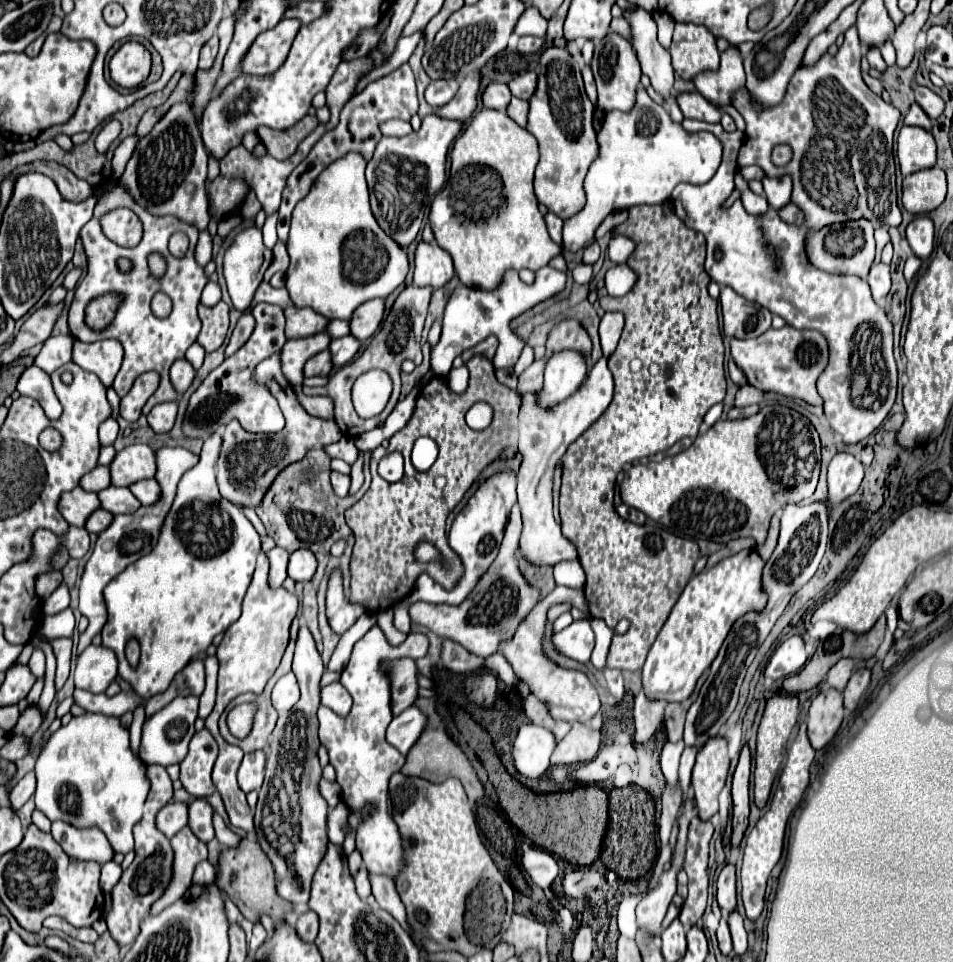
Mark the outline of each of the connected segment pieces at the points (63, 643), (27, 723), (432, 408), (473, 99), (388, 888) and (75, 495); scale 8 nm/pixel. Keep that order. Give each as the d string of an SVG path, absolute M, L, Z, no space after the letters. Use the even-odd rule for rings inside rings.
M55 639L49 641L53 645L55 657L57 657L57 677L55 677L55 687L57 691L63 687L63 683L69 677L69 661L71 661L71 647L73 647L73 639Z
M29 705L17 719L15 727L9 731L9 737L13 735L23 735L27 741L33 739L33 735L37 733L37 729L41 727L41 721L43 721L43 715L39 711L37 705Z
M473 357L469 363L469 389L463 395L455 395L443 377L433 377L425 383L419 399L417 411L405 429L397 431L389 447L383 449L385 455L399 451L405 459L405 475L397 483L385 481L377 473L377 465L385 455L371 455L371 485L369 491L345 511L347 525L355 535L355 547L351 557L351 587L349 601L363 605L367 611L383 611L395 607L399 601L407 599L415 587L417 577L429 565L421 565L413 557L413 549L419 541L431 541L447 559L449 569L431 565L431 577L445 589L453 589L455 581L463 577L461 557L455 557L455 551L447 543L445 519L453 507L463 499L471 483L481 475L481 471L499 455L513 457L517 451L517 413L521 399L517 391L501 385L495 379L495 371L485 357ZM485 401L493 407L493 423L483 431L473 431L465 423L465 413L473 403ZM431 437L439 445L439 457L433 467L425 473L417 471L411 465L411 447L415 439Z
M477 69L473 75L465 77L455 99L451 99L447 105L443 105L443 109L435 109L435 113L443 115L447 119L467 121L477 109L477 101L481 95L481 79L483 79L481 69Z
M371 875L371 887L373 887L373 895L379 903L381 909L385 909L395 921L399 921L399 925L411 933L411 927L407 923L407 913L405 913L405 905L395 889L395 883L389 877L373 877Z
M75 487L73 491L63 493L59 501L61 515L75 527L85 527L89 515L101 507L101 501L97 493L89 493L81 487Z

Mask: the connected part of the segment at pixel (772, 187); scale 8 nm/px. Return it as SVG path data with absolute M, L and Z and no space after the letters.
M765 177L763 187L765 187L769 207L773 207L775 211L779 211L791 201L791 177L781 177L781 179Z

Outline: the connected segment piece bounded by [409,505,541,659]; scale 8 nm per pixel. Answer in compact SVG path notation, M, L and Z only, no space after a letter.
M515 505L511 511L511 517L509 517L509 523L505 527L505 539L499 547L499 555L493 561L493 565L489 567L489 571L481 577L479 585L471 591L467 601L463 601L463 605L459 605L459 607L417 601L409 607L411 621L415 625L427 627L429 631L433 631L435 635L439 635L443 639L453 639L453 641L461 643L467 651L471 651L479 657L487 659L493 653L499 653L501 643L509 641L515 635L519 623L531 613L531 609L539 603L539 597L541 597L539 589L535 585L531 585L519 571L517 551L519 551L521 529L523 529L521 511L519 511L519 505Z

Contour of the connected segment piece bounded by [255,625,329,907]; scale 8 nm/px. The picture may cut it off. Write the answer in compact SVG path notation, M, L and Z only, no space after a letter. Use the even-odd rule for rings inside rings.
M301 625L299 637L297 637L297 647L295 647L295 657L293 657L293 673L299 681L301 687L301 699L297 705L289 711L283 713L277 721L277 727L273 731L273 741L269 747L269 759L267 759L267 773L265 773L265 783L259 791L259 801L257 801L257 811L255 811L255 831L261 831L261 847L265 855L271 859L275 865L277 875L281 875L281 891L289 893L289 901L297 907L305 907L309 901L309 889L311 889L311 877L323 859L323 849L327 849L327 801L319 793L319 781L321 781L321 765L317 757L319 749L319 737L317 737L317 709L321 705L321 675L323 675L323 661L321 655L317 653L315 641L307 625ZM275 765L283 765L283 771L287 771L287 765L299 765L299 775L291 773L275 773Z

